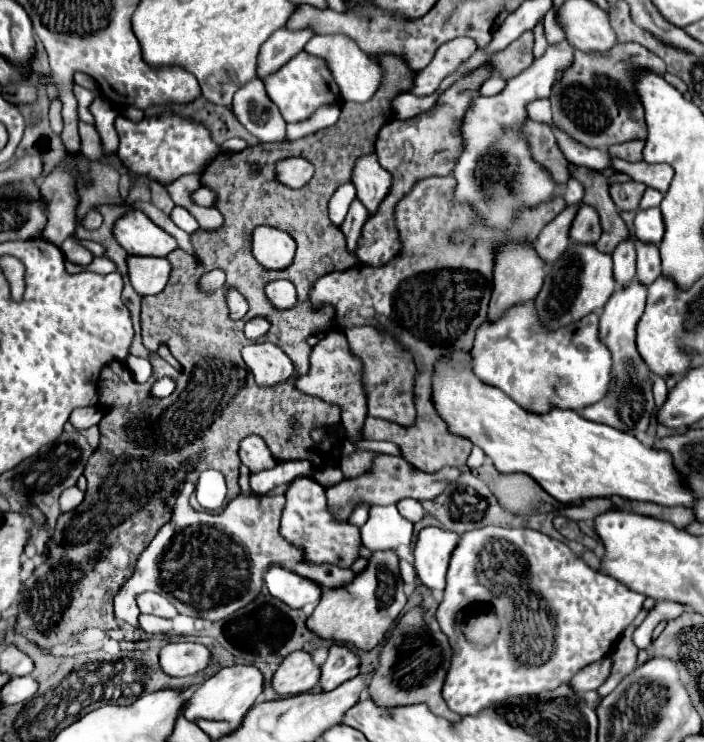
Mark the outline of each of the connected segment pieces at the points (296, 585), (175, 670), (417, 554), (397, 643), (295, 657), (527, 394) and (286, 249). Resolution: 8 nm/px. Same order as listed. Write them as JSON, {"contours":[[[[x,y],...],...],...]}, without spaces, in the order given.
{"contours":[[[[280,566],[268,568],[264,582],[270,596],[288,604],[290,608],[302,608],[304,604],[318,602],[322,594],[318,584]]],[[[172,642],[160,650],[160,668],[168,676],[190,676],[204,670],[210,662],[210,652],[202,644]]],[[[428,526],[418,534],[414,546],[414,568],[424,586],[444,590],[448,562],[458,540],[458,534],[434,526]]],[[[414,608],[406,616],[398,620],[394,626],[390,638],[386,640],[382,654],[380,654],[380,666],[374,670],[374,676],[370,678],[370,698],[376,706],[382,708],[394,708],[394,706],[410,706],[410,704],[426,704],[436,716],[446,718],[450,722],[462,720],[462,716],[454,714],[444,698],[442,698],[442,684],[446,678],[446,668],[450,666],[452,648],[448,646],[448,640],[444,634],[430,636],[428,628],[422,620],[422,610]]],[[[292,652],[280,664],[272,678],[272,688],[278,696],[296,696],[314,688],[318,682],[320,668],[312,662],[306,652]]],[[[534,302],[510,308],[494,324],[484,322],[476,332],[472,360],[472,372],[480,382],[500,388],[534,414],[546,414],[552,408],[578,412],[602,400],[610,382],[610,352],[598,340],[598,314],[574,322],[570,328],[546,332],[534,316]]],[[[258,226],[252,234],[252,256],[268,270],[286,268],[296,252],[296,243],[286,232]]]]}

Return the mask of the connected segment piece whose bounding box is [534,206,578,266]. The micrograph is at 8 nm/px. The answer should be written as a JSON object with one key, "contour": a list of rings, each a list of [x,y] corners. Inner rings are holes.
{"contour":[[[568,206],[564,208],[550,224],[544,226],[544,230],[540,232],[536,244],[534,244],[534,250],[536,254],[548,264],[552,266],[560,256],[562,252],[568,248],[570,240],[568,240],[568,230],[570,230],[570,224],[574,220],[574,214],[576,214],[578,206]]]}

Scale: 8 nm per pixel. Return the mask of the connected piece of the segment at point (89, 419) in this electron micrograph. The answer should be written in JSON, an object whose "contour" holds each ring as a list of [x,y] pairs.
{"contour":[[[86,406],[86,408],[76,408],[76,410],[70,414],[68,422],[70,422],[76,430],[86,430],[86,428],[98,424],[100,418],[102,418],[102,412],[100,412],[96,406]]]}

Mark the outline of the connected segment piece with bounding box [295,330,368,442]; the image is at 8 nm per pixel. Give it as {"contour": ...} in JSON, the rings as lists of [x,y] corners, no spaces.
{"contour":[[[334,330],[326,334],[312,350],[310,370],[304,376],[298,376],[296,388],[304,394],[314,394],[326,402],[338,404],[342,408],[342,426],[346,440],[358,442],[362,440],[362,426],[366,420],[366,392],[362,386],[362,362],[350,352],[348,340],[342,332]]]}

